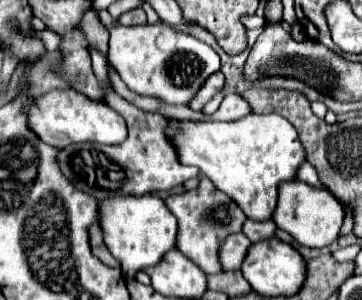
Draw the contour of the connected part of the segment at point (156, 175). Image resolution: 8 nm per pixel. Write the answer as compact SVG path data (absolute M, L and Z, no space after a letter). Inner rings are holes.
M91 50L91 60L93 60L93 72L103 86L105 102L116 112L127 120L129 136L123 144L117 146L105 146L105 144L95 144L95 142L83 142L75 146L67 146L59 152L59 166L61 172L85 194L93 198L109 198L115 194L133 194L133 196L143 196L147 192L159 192L159 190L171 190L179 184L183 184L189 178L197 178L199 170L191 166L183 166L179 162L179 154L167 134L169 122L161 114L151 114L145 112L127 100L123 100L119 94L113 92L113 88L107 86L107 62L105 58Z

